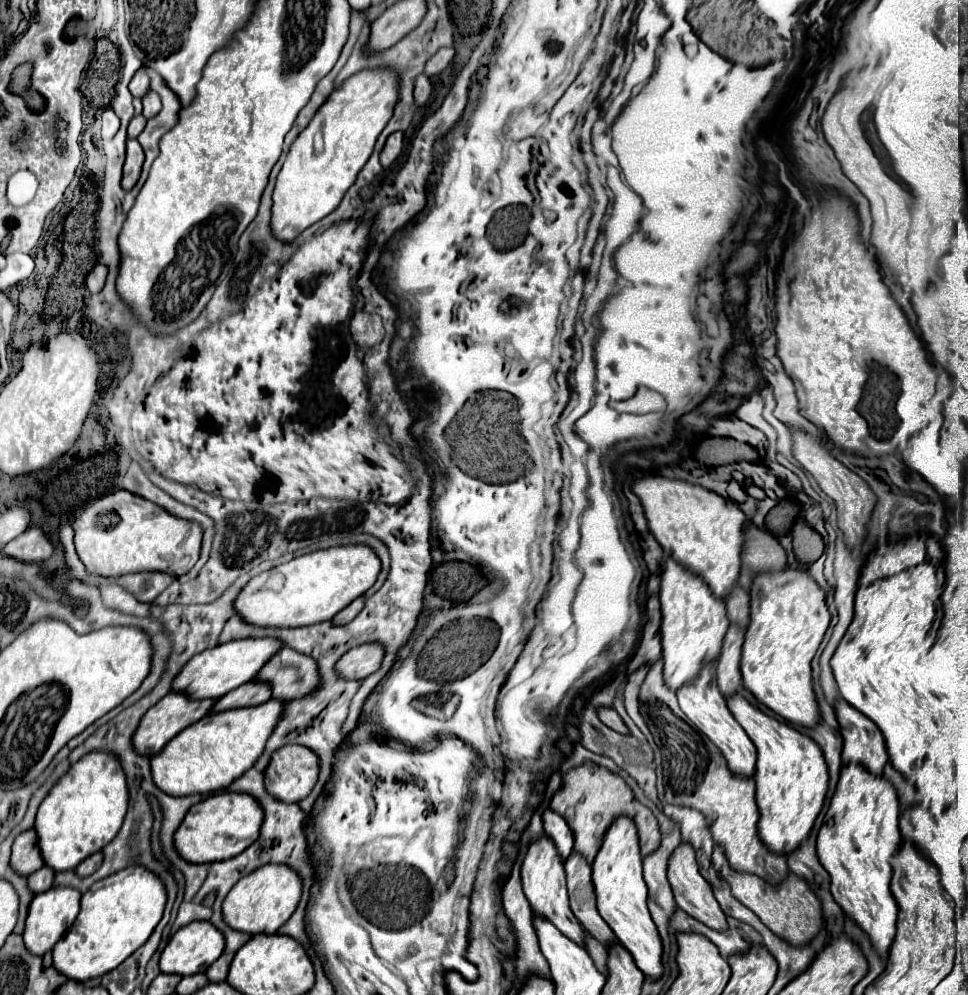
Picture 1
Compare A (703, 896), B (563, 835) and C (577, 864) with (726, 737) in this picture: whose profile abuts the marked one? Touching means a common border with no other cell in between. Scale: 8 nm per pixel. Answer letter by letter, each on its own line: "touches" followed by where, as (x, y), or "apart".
A: apart
B: apart
C: apart

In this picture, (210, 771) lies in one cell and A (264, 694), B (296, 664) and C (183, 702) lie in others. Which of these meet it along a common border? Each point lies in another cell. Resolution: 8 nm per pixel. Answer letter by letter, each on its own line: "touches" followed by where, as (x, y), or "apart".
A: touches (242, 707)
B: touches (278, 698)
C: touches (179, 733)

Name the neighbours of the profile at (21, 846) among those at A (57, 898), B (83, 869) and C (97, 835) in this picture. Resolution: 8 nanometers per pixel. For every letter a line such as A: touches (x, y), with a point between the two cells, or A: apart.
A: apart
B: apart
C: touches (38, 845)

